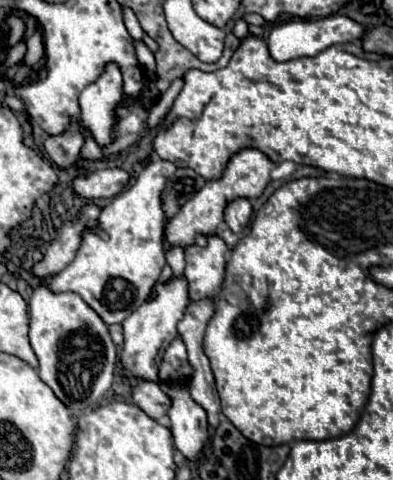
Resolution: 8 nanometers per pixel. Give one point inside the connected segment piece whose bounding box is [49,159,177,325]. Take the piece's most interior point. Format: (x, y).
(114, 275)

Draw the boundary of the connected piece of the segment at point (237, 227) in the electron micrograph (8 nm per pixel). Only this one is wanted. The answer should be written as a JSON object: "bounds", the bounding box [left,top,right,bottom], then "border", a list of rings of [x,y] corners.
{"bounds":[225,199,251,233],"border":[[[235,199],[225,209],[225,223],[233,233],[241,233],[251,221],[251,203],[247,199]]]}

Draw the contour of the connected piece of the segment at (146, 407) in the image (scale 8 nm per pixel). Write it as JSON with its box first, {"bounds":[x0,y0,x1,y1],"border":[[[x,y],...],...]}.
{"bounds":[133,381,171,419],"border":[[[137,381],[133,385],[133,403],[139,405],[149,417],[161,419],[171,407],[171,397],[153,381]]]}

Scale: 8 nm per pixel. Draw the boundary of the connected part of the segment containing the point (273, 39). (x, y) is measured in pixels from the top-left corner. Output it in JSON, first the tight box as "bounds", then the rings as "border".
{"bounds":[267,15,363,61],"border":[[[331,15],[323,19],[309,19],[309,21],[289,21],[271,29],[267,37],[269,53],[275,61],[291,61],[297,57],[313,57],[323,49],[337,45],[337,43],[355,43],[363,37],[363,27],[345,15]]]}

